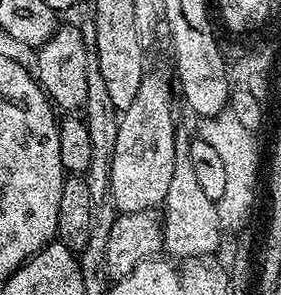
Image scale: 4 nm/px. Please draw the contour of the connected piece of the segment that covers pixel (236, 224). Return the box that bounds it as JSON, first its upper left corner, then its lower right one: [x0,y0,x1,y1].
[200,109,261,232]

